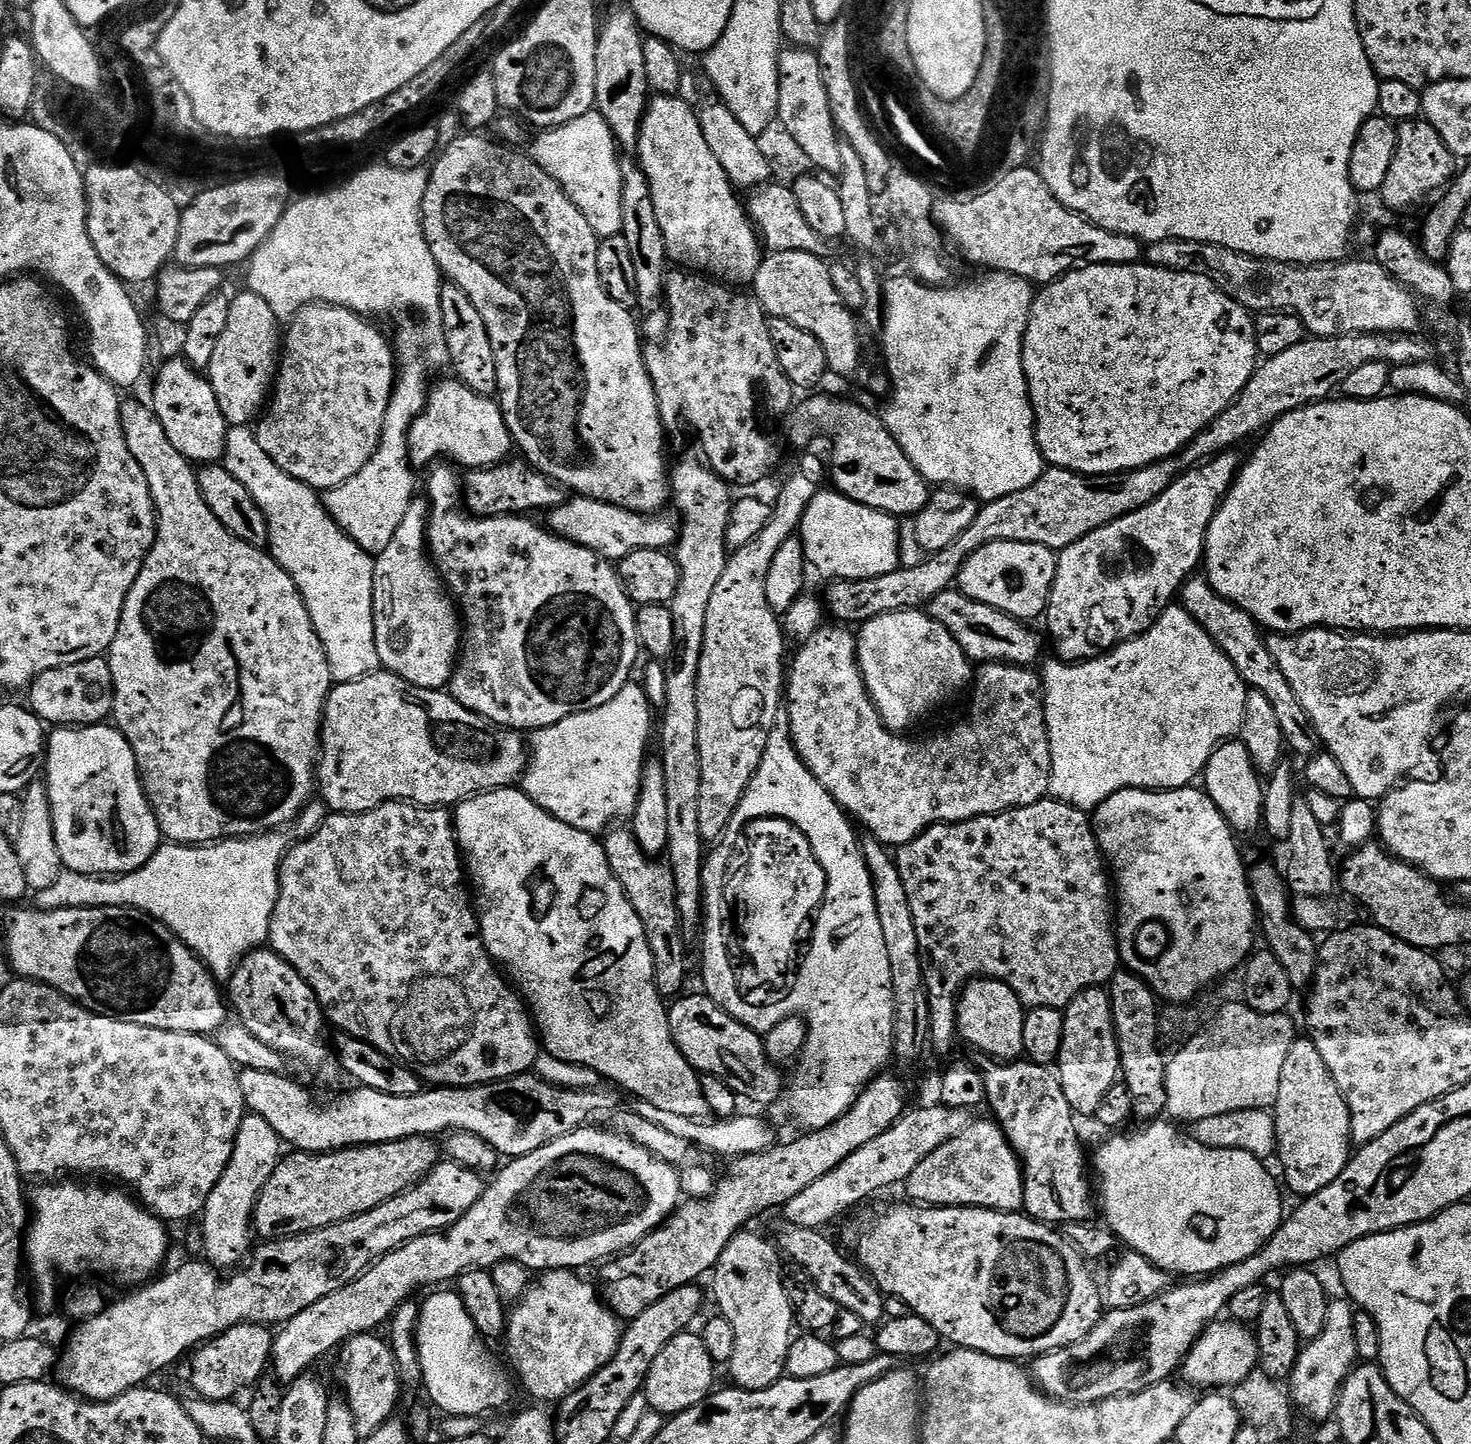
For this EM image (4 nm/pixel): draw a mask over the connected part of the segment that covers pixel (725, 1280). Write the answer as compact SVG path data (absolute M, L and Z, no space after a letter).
M752 1230L740 1232L727 1244L712 1274L714 1278L714 1296L719 1313L734 1326L734 1353L728 1371L737 1387L746 1390L762 1390L783 1379L785 1375L786 1354L792 1341L792 1328L795 1327L795 1308L791 1295L784 1286L782 1278L782 1256L777 1245L764 1237L752 1233Z

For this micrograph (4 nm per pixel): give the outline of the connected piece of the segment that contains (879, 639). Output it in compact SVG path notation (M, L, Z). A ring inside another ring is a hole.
M924 610L882 614L859 625L856 654L860 659L864 684L880 711L880 717L889 729L898 734L908 730L911 724L918 723L923 716L930 715L935 708L942 707L955 692L962 691L964 687L965 691L974 680L973 661L964 653L954 634Z

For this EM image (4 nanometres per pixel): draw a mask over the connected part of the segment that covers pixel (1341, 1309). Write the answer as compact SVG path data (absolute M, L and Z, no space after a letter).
M1347 1298L1329 1299L1326 1326L1318 1338L1307 1341L1300 1349L1300 1357L1290 1377L1293 1405L1312 1420L1331 1421L1336 1414L1336 1403L1342 1386L1358 1364L1358 1345L1354 1343L1354 1318L1357 1309Z

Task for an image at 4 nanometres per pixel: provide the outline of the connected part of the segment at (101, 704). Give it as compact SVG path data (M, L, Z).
M97 658L78 662L74 666L46 670L32 681L27 703L48 726L103 724L112 716L115 693L114 678L107 659Z

